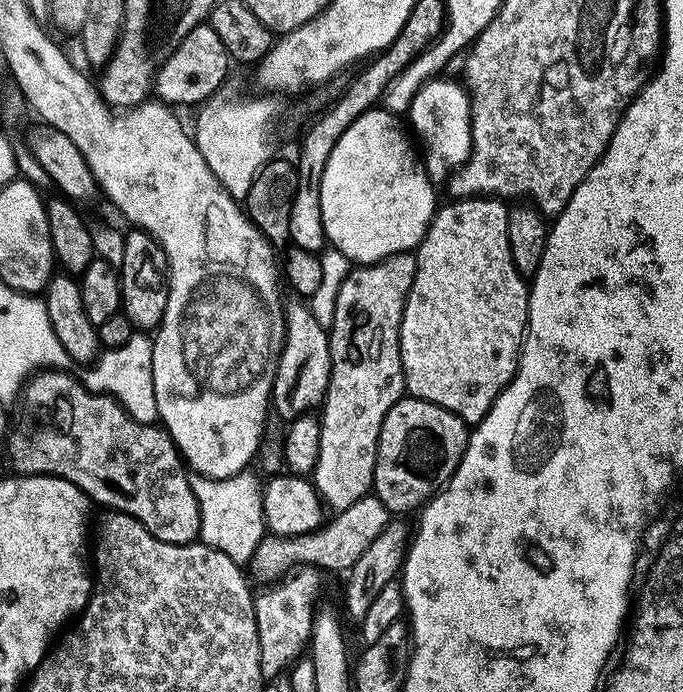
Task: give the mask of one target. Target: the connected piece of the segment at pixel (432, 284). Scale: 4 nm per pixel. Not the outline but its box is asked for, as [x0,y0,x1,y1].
[400,196,530,426]

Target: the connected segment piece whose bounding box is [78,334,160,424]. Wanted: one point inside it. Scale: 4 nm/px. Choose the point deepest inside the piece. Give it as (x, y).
(125, 373)

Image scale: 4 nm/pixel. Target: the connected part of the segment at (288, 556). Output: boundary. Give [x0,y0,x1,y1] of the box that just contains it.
[250,494,390,586]

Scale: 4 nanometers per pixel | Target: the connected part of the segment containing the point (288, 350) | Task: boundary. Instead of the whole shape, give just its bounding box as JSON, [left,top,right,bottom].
[271,302,330,422]

